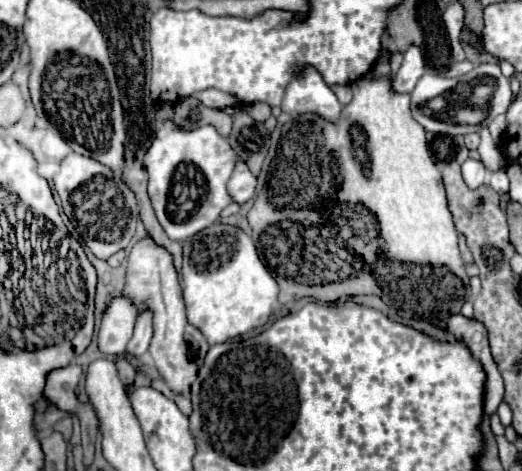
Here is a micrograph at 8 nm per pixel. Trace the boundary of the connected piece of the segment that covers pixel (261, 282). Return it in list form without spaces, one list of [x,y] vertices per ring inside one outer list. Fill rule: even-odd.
[[[214,223],[188,239],[184,245],[182,281],[188,321],[208,337],[210,345],[264,325],[278,299],[278,283],[262,265],[252,237],[232,225]]]

